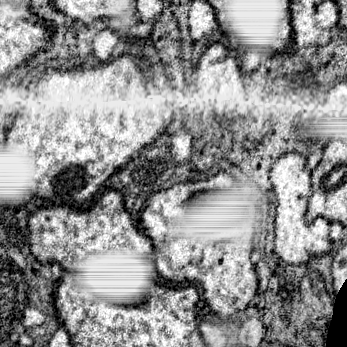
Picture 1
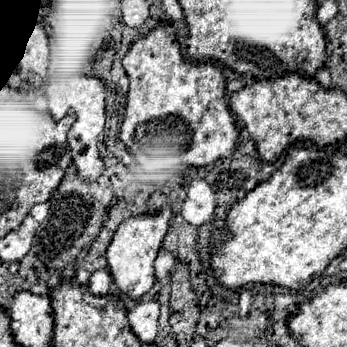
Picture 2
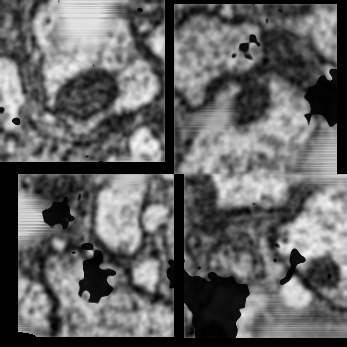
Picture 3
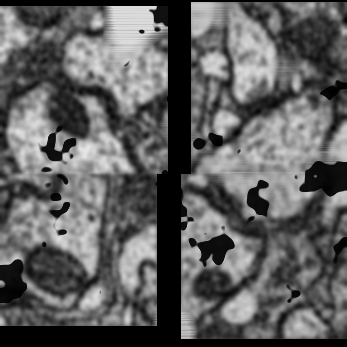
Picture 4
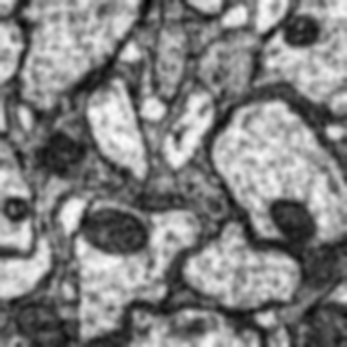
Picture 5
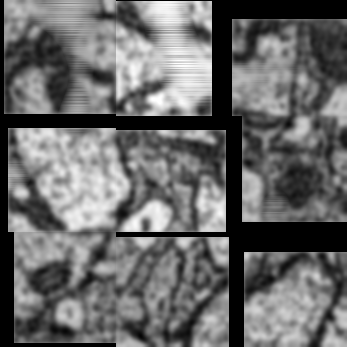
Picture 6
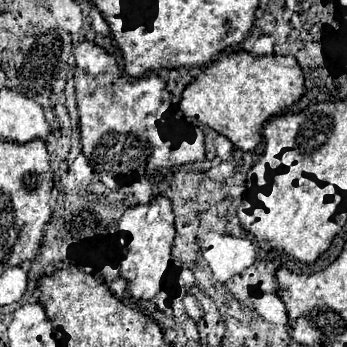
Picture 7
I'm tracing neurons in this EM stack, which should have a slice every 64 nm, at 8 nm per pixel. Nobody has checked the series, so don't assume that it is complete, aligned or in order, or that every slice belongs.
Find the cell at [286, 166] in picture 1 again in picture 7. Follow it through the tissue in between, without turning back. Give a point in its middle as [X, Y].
[8, 115]

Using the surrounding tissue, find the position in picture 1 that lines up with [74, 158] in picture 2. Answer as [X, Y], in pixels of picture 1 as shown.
[304, 184]

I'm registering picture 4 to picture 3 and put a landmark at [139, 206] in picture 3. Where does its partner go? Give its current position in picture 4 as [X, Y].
[234, 57]

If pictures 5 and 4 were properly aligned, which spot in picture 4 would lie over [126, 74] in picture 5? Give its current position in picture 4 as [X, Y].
[231, 100]

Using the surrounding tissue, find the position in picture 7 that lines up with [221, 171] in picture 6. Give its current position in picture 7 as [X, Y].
[145, 196]

